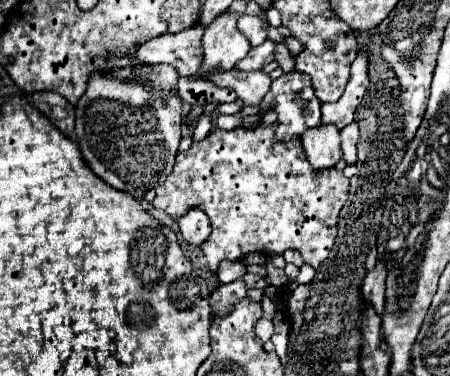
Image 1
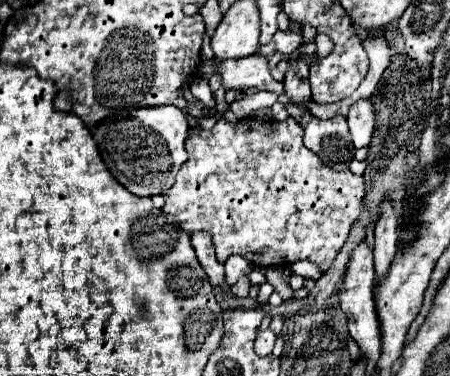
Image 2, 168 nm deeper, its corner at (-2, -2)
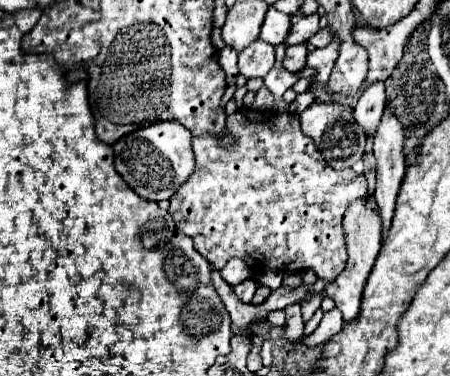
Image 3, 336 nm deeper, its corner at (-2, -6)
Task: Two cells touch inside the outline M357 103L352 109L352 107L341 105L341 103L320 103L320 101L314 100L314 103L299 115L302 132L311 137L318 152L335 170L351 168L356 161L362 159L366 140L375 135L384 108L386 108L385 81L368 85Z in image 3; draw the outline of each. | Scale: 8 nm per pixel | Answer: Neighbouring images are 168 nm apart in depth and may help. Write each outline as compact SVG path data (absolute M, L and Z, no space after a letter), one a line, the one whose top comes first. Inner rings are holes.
M385 81L368 85L357 103L353 109L353 115L358 125L363 127L367 138L371 138L376 133L387 104Z
M314 100L314 103L299 115L299 118L302 132L311 137L318 152L333 169L351 168L356 161L362 159L367 135L363 127L358 125L352 107L341 105L341 103L320 103Z

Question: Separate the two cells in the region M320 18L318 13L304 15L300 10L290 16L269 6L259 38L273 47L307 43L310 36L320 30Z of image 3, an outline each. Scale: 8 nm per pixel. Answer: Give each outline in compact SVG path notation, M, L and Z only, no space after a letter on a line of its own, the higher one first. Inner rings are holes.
M269 6L259 38L270 43L273 47L283 45L291 29L291 16L277 11Z
M296 11L296 13L291 16L291 29L289 35L286 36L283 46L307 43L310 36L320 30L320 25L318 25L320 18L318 13L304 15L302 11Z

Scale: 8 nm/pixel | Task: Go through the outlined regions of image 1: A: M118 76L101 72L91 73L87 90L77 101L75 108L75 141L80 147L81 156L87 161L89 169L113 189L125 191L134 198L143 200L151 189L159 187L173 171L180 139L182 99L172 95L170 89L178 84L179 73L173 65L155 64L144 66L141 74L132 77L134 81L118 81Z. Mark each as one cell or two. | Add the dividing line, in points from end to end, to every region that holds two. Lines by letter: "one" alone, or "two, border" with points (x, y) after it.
A: one

